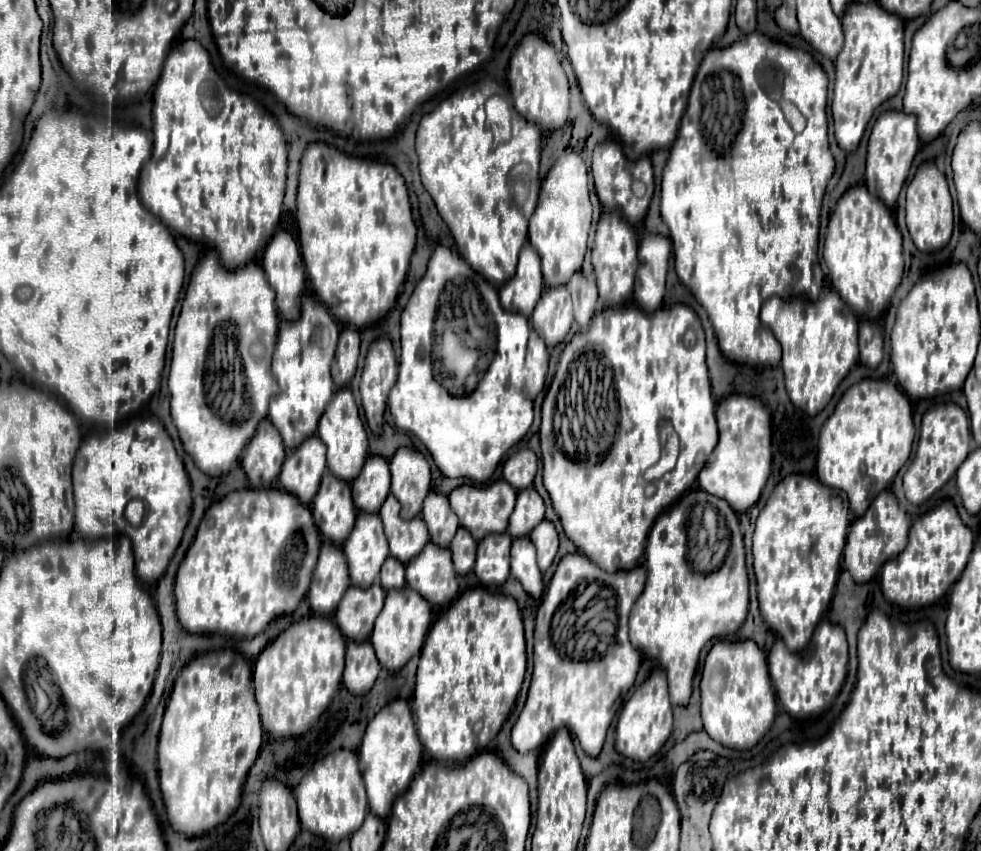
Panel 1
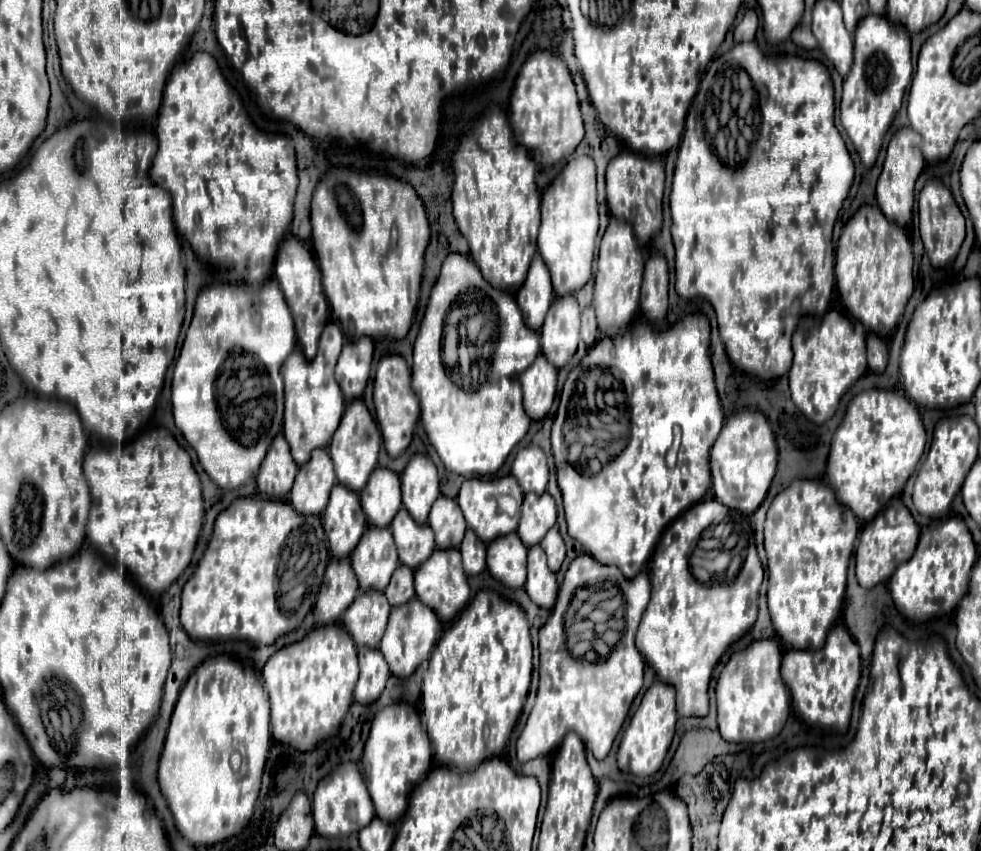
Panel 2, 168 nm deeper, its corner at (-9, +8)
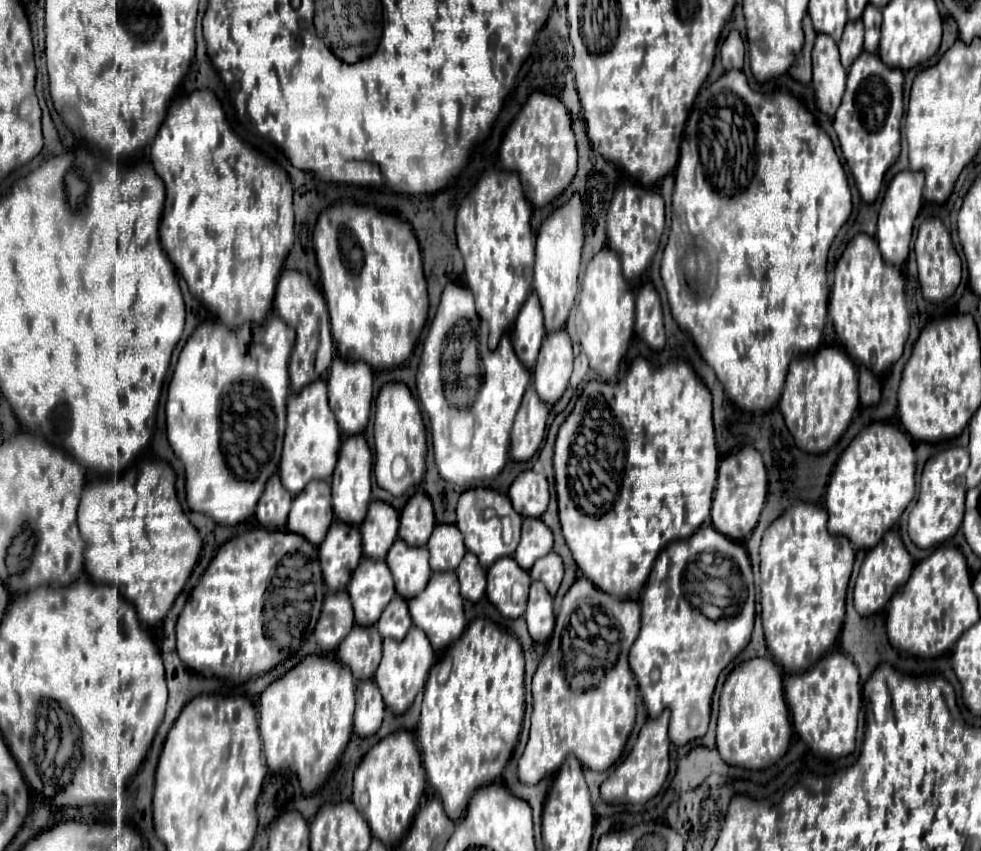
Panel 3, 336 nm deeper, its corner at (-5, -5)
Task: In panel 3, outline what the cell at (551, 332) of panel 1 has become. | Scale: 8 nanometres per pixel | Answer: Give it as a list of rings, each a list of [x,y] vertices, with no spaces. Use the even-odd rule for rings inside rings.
[[[565,329],[553,331],[543,339],[537,365],[533,371],[533,387],[539,397],[553,405],[567,389],[573,369],[573,345]]]

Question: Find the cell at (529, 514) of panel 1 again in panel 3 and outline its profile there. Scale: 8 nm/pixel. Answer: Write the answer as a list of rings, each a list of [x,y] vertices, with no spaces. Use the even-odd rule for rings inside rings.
[[[525,517],[521,527],[521,541],[515,551],[515,559],[521,569],[529,571],[533,563],[545,557],[553,549],[551,529],[537,517]]]

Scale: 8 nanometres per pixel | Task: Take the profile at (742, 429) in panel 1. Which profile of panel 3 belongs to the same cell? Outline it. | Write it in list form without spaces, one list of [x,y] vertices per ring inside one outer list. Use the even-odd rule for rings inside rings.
[[[741,447],[737,453],[727,455],[717,471],[717,489],[713,495],[711,523],[723,535],[729,535],[735,541],[743,541],[751,535],[759,513],[763,509],[767,495],[767,473],[761,459],[761,453],[755,447]]]

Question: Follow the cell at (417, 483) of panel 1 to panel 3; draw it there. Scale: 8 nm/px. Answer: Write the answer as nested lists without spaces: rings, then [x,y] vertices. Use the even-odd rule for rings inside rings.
[[[415,493],[401,511],[399,517],[399,537],[413,547],[427,543],[435,527],[433,503],[427,493]]]

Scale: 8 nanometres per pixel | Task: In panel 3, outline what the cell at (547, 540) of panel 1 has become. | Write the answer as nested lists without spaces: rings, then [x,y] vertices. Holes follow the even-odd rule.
[[[549,553],[535,561],[535,565],[529,569],[529,575],[533,581],[543,581],[551,595],[557,593],[561,579],[563,579],[563,561],[557,553]]]

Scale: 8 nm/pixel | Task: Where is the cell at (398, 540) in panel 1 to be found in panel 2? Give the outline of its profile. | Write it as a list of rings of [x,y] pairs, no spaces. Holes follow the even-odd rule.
[[[401,508],[393,518],[391,532],[399,552],[399,562],[411,570],[421,566],[435,550],[433,530],[429,528],[429,524],[413,522],[405,508]]]

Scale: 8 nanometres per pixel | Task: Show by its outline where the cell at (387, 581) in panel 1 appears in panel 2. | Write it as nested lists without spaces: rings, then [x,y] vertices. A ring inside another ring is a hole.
[[[399,566],[395,572],[393,572],[393,578],[385,590],[385,596],[389,598],[389,604],[395,608],[395,606],[403,606],[405,602],[409,602],[409,598],[415,596],[415,590],[413,590],[413,570],[407,568],[407,566]]]

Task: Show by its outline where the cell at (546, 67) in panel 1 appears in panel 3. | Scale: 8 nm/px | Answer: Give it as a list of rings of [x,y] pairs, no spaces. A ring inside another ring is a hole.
[[[533,91],[507,129],[499,159],[505,169],[521,175],[523,191],[535,207],[543,207],[561,195],[569,187],[577,169],[575,133],[571,127],[569,109],[563,105],[563,101],[557,95]]]

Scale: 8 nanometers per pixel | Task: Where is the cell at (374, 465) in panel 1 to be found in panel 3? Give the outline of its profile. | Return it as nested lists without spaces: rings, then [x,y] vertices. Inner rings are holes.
[[[373,501],[359,527],[363,537],[363,555],[383,559],[391,543],[397,539],[399,513],[385,501]]]

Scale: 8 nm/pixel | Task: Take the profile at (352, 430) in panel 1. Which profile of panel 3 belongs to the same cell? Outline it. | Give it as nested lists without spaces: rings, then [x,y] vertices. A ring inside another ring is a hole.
[[[349,435],[343,439],[339,449],[339,461],[331,477],[333,487],[333,513],[343,523],[359,525],[365,519],[367,505],[371,503],[371,471],[373,471],[373,455],[363,435]]]

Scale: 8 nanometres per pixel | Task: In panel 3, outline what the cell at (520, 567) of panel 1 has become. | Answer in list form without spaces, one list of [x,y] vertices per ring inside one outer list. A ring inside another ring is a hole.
[[[541,581],[531,583],[525,621],[529,625],[529,633],[535,641],[547,641],[549,635],[553,633],[553,625],[555,625],[553,597],[549,595],[545,583],[541,583]]]

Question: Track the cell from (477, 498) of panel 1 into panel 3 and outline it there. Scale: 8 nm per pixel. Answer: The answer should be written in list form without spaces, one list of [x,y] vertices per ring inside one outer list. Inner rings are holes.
[[[473,487],[473,489],[467,489],[467,491],[459,497],[459,503],[457,503],[457,527],[459,527],[459,531],[463,533],[465,547],[479,557],[479,563],[481,563],[481,567],[485,567],[485,569],[487,569],[491,563],[495,563],[497,559],[501,559],[501,557],[505,557],[505,555],[513,555],[513,551],[516,550],[518,542],[520,541],[521,526],[518,526],[519,518],[517,518],[517,523],[515,519],[513,520],[512,516],[500,518],[499,515],[493,515],[493,517],[485,519],[485,511],[487,511],[489,507],[491,507],[491,509],[511,509],[511,507],[505,507],[505,503],[501,503],[501,501],[509,501],[509,497],[499,495],[499,493],[493,491],[493,489]]]

